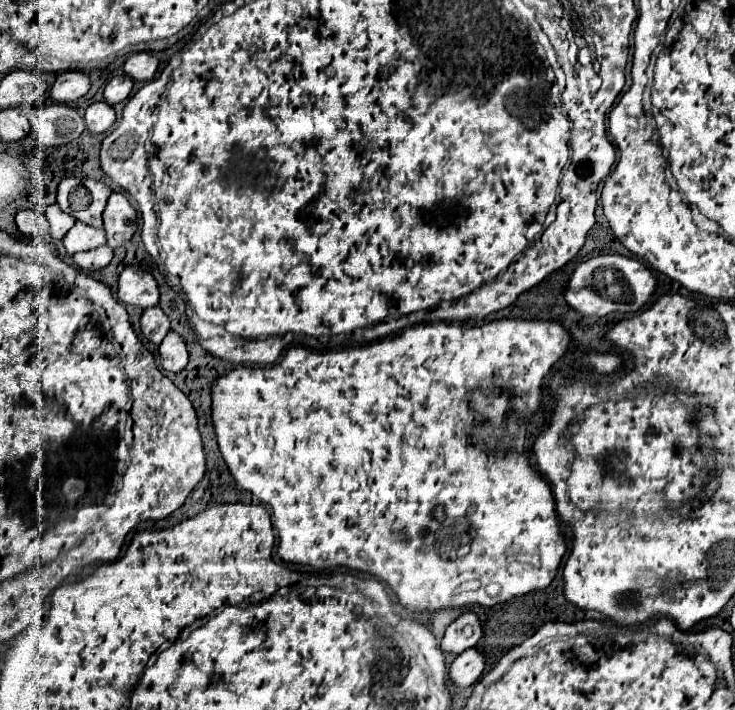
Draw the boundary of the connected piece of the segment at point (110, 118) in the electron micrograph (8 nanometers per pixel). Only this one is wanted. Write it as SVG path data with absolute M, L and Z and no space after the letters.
M105 101L93 103L85 111L85 123L91 133L105 133L115 123L115 111Z

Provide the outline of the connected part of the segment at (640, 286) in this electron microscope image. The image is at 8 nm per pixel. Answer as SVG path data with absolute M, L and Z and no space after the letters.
M601 255L581 263L565 291L565 301L569 307L583 315L609 315L613 311L619 313L635 313L643 305L649 303L651 295L657 291L657 277L637 259L629 259L623 255Z

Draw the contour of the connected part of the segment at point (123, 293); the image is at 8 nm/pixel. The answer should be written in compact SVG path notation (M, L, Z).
M131 265L131 267L125 267L125 271L119 275L117 297L125 305L149 309L159 303L159 287L151 273Z

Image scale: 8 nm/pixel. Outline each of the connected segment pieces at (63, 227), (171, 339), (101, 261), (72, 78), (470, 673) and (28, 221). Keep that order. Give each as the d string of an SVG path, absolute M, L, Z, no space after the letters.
M51 205L47 209L47 221L51 225L51 237L53 239L63 239L67 231L75 225L75 219L69 213L63 213L59 205Z
M169 333L159 347L161 351L161 367L171 373L181 373L187 365L187 349L183 339L177 333Z
M103 245L103 249L93 249L89 253L73 255L73 261L83 271L99 271L109 265L111 257L113 257L113 249L109 249L109 245Z
M67 71L57 75L57 81L51 87L51 99L57 103L71 103L83 97L91 87L91 79L79 71Z
M467 649L465 653L457 655L455 661L449 665L449 679L457 687L473 685L485 669L485 659L477 649Z
M23 209L17 213L15 217L15 223L17 223L17 229L23 233L23 235L31 235L37 227L37 221L39 221L39 213L31 211L31 209Z

